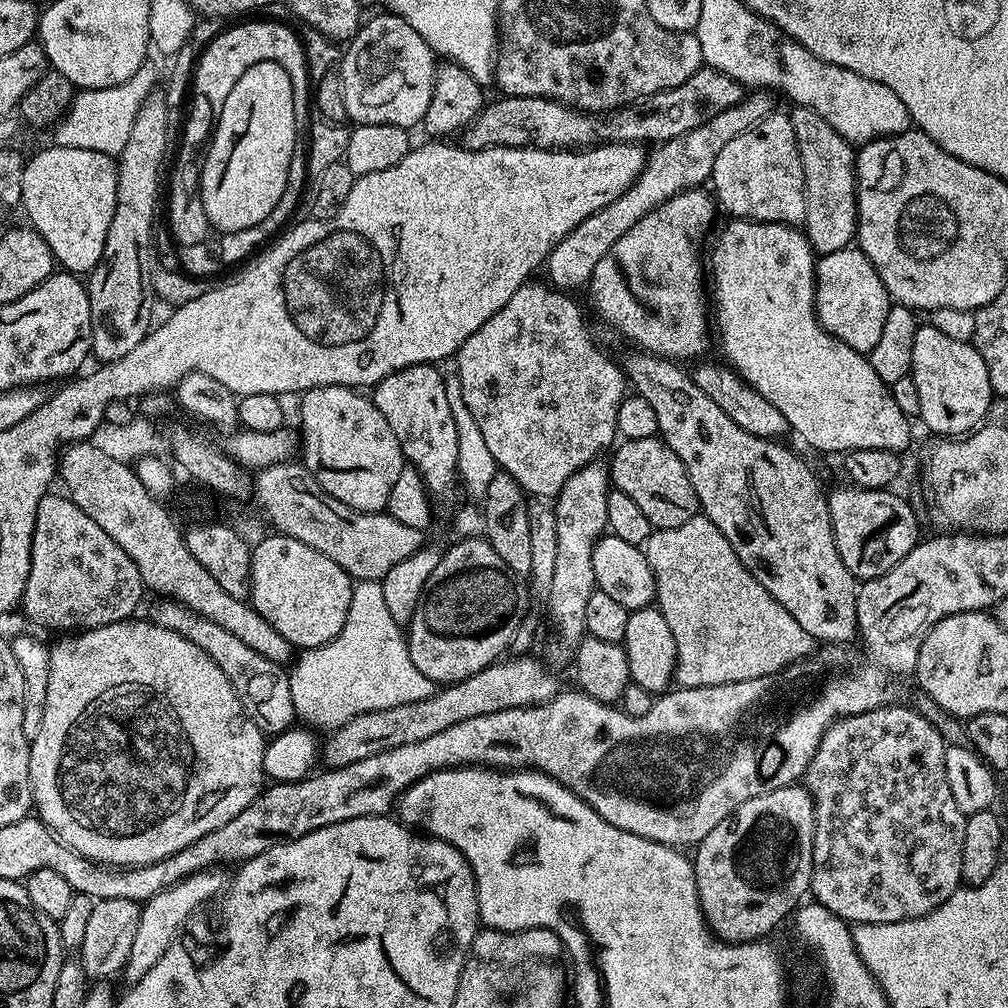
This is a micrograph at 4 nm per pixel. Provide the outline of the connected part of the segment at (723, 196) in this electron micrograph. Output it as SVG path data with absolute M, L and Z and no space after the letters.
M780 110L773 111L762 122L753 124L750 130L730 138L730 142L726 142L722 150L718 150L718 159L714 161L714 170L710 177L710 188L719 207L723 211L725 208L729 217L762 224L803 225L808 199L804 193L804 167L798 154L791 115L784 113L783 116Z

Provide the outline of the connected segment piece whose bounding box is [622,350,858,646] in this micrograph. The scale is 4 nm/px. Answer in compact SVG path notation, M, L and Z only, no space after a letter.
M632 350L632 353L625 360L622 360L622 367L627 383L629 385L636 384L635 395L646 398L646 402L650 402L654 415L658 418L659 439L668 444L670 450L674 450L674 454L678 454L682 466L686 466L686 474L694 486L694 494L700 503L700 512L708 516L710 522L714 522L714 526L718 526L718 530L722 530L722 534L730 542L730 546L734 546L734 554L738 554L738 558L746 566L746 570L750 570L750 574L754 574L754 578L758 578L758 582L762 582L762 586L766 586L766 590L779 604L786 606L786 610L794 618L794 622L798 622L798 626L802 626L802 630L809 632L813 641L823 642L828 646L851 645L851 640L855 641L858 636L856 627L858 581L856 577L850 574L850 570L846 570L846 562L842 562L842 558L838 554L838 546L834 542L834 530L830 522L828 497L825 489L820 489L820 480L812 473L811 466L802 457L795 456L790 449L783 448L783 443L763 440L746 430L742 430L742 426L738 426L728 417L726 410L721 410L718 407L718 402L714 402L714 398L706 398L706 394L702 394L702 390L698 390L698 386L692 381L691 375L687 371L683 372L680 369L683 367L679 363L666 360L663 356L653 356L650 352Z

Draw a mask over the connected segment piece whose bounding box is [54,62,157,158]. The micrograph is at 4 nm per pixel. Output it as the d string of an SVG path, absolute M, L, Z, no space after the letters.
M145 62L142 66L138 66L138 70L134 70L134 74L130 74L130 78L124 84L113 88L89 88L77 91L73 95L68 113L59 124L55 125L55 143L67 148L98 150L107 156L119 157L122 146L126 146L130 138L130 130L134 127L134 118L138 118L142 102L146 102L146 98L156 87L156 68L152 62Z

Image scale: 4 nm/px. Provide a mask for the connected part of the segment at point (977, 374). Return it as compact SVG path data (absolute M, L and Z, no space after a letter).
M917 327L914 334L914 358L910 373L922 405L919 419L940 438L960 438L971 433L987 417L994 401L990 374L975 344L946 338L942 330Z

